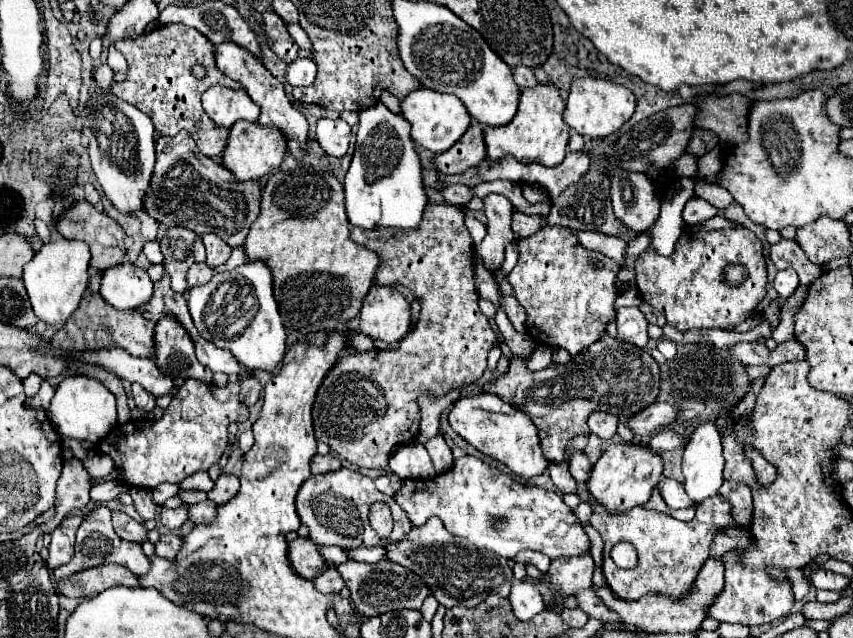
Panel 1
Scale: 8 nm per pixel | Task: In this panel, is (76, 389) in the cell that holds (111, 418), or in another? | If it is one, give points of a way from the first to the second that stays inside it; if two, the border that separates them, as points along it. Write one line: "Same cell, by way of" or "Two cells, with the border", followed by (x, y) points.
Same cell, by way of (94, 402)

